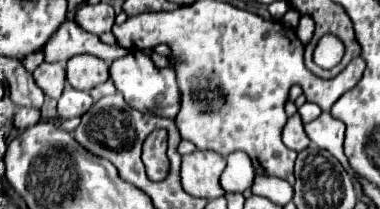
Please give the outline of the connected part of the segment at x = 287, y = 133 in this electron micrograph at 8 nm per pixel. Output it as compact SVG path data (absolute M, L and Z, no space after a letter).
M298 114L292 116L292 118L288 118L288 124L286 124L286 128L284 128L282 138L284 138L284 144L286 144L288 148L296 150L296 152L304 150L311 142L305 133L304 125L300 124L300 116L298 116Z

